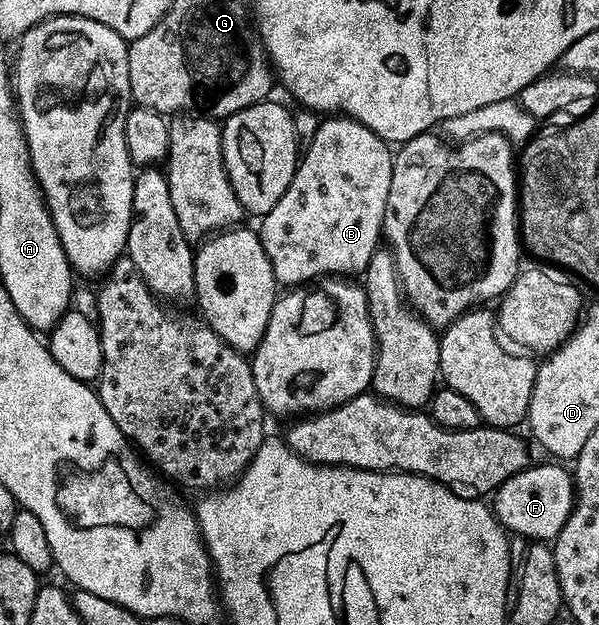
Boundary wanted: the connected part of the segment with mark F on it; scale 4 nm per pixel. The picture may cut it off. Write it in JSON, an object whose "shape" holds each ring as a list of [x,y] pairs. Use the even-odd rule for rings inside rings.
{"shape":[[[548,462],[532,464],[498,486],[492,496],[492,509],[509,533],[529,541],[552,542],[574,510],[575,501],[573,473],[567,467]]]}

